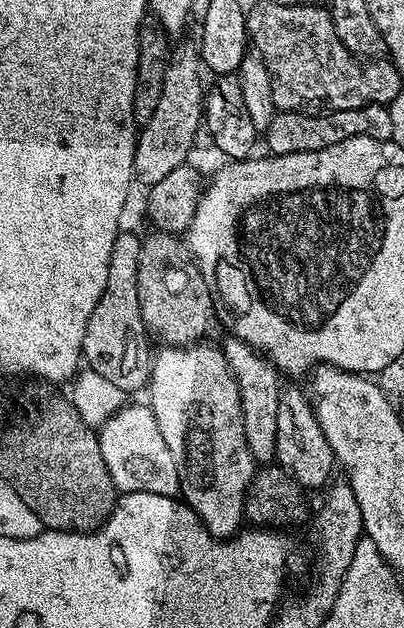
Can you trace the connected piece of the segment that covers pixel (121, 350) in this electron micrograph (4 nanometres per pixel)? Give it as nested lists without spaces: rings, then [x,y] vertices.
[[[120,232],[117,240],[113,240],[113,252],[109,252],[109,280],[105,280],[105,292],[97,308],[93,308],[93,316],[89,316],[83,337],[82,357],[86,365],[124,392],[148,385],[153,361],[153,350],[147,347],[149,331],[143,323],[137,296],[137,260],[141,260],[140,235]]]

